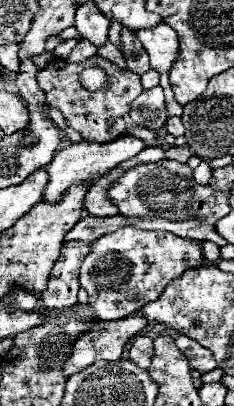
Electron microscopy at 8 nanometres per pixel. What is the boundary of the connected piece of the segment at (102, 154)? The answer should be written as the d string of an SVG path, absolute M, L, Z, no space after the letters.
M122 134L118 136L116 140L112 142L104 142L104 144L96 144L96 142L78 142L78 144L70 144L68 148L62 148L60 152L54 154L52 162L46 166L48 174L50 174L50 180L48 180L48 186L44 188L44 200L50 200L50 202L58 202L60 196L64 194L64 190L70 186L70 184L76 184L76 182L94 182L96 178L108 174L112 168L116 168L120 162L126 162L130 158L134 158L142 148L146 148L144 140L132 136L132 134Z

